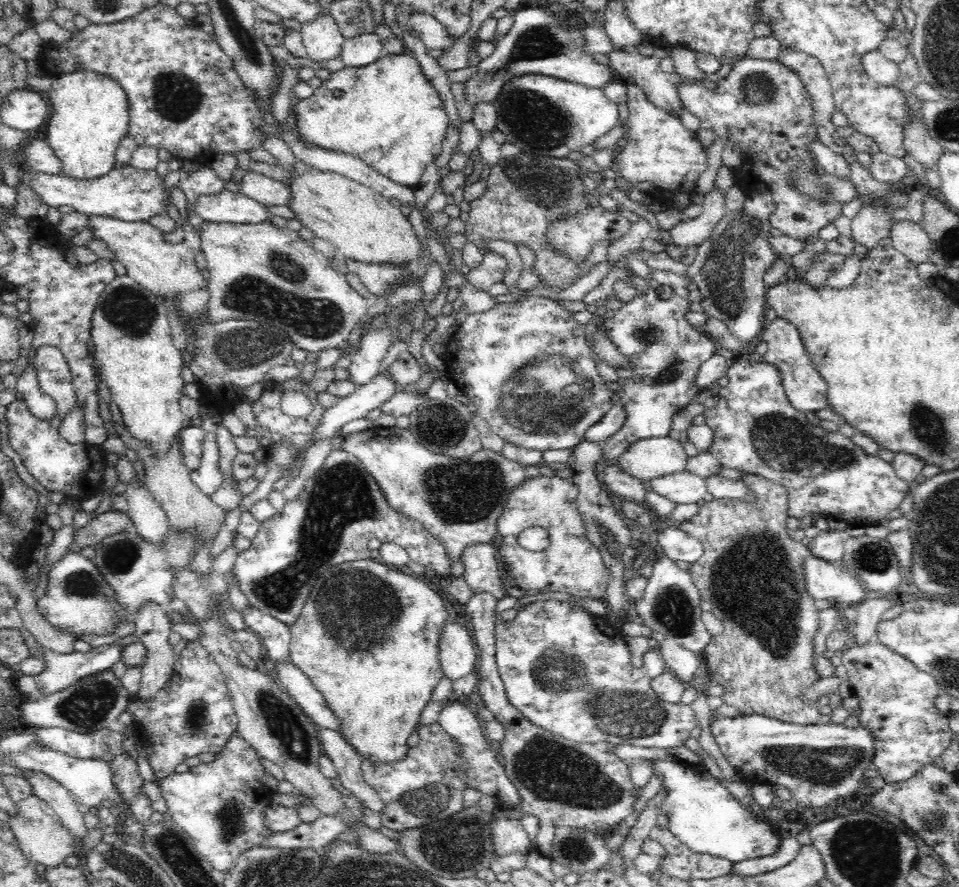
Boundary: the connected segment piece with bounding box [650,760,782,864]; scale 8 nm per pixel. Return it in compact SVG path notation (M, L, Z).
M650 760L650 763L654 773L664 779L662 791L666 791L666 796L661 811L668 816L667 827L691 850L733 864L778 852L782 841L770 825L759 819L754 809L744 808L702 764L683 765L670 760Z

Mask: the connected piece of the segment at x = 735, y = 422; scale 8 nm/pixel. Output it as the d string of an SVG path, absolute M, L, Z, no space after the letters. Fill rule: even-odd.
M739 355L730 363L725 376L728 385L719 390L719 401L716 407L706 408L706 424L714 431L709 453L720 459L722 466L736 468L746 474L757 474L769 481L780 483L788 491L789 517L802 519L813 513L828 513L834 518L846 522L846 525L869 526L883 523L886 515L899 508L909 482L903 481L893 466L878 455L866 453L850 437L839 431L826 431L811 420L811 416L798 410L788 400L780 370L766 362L749 360Z

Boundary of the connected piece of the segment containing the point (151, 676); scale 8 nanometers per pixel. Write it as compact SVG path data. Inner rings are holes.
M148 601L137 610L137 615L133 620L136 626L135 633L147 649L145 659L140 664L143 666L141 683L135 696L135 698L140 698L142 701L148 701L148 698L154 698L158 694L158 690L164 688L173 674L176 657L174 656L173 646L168 643L171 624L166 614L164 614L165 610L158 603Z

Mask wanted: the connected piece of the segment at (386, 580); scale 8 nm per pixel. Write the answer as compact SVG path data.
M368 558L343 562L330 567L316 579L300 616L294 624L289 626L292 633L291 660L306 676L310 677L312 684L322 693L329 710L332 710L337 718L340 718L341 730L339 733L343 735L343 738L346 738L346 741L361 758L368 758L381 764L390 764L389 762L400 761L408 754L410 747L407 746L407 740L414 734L414 731L418 730L420 714L428 702L432 701L432 691L440 679L444 677L439 663L438 644L440 644L440 634L442 634L446 620L448 620L448 610L444 607L444 600L438 592L432 590L422 580L398 572L379 560Z

